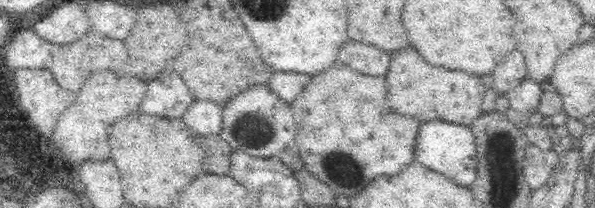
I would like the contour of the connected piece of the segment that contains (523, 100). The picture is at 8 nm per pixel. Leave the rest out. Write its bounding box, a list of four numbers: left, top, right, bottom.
[503,79,543,121]

